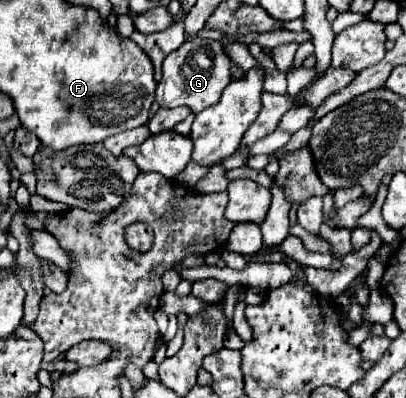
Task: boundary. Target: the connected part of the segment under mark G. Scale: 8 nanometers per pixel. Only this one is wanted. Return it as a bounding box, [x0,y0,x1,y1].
[157,38,231,114]

